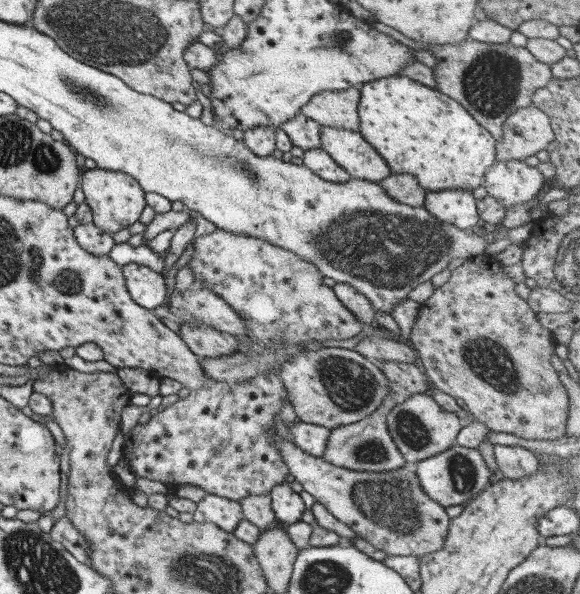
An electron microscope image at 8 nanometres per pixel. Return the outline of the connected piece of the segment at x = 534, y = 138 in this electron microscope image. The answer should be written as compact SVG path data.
M533 104L516 108L501 123L500 140L494 142L497 161L521 160L533 156L553 141L547 114Z

